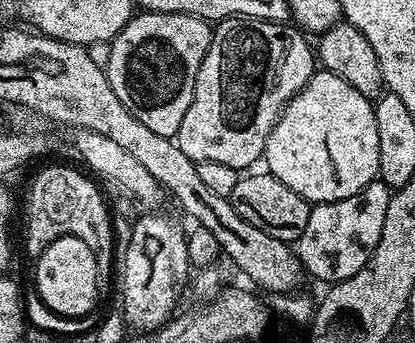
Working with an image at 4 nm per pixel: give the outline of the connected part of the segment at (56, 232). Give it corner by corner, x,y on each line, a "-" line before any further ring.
45,166
34,176
29,203
25,206
25,250
30,259
35,260
51,243
63,236
83,240
95,256
99,290
105,295
115,290
113,222
109,219
109,210
105,207
100,188
92,182
94,179
88,173
85,174
69,166

